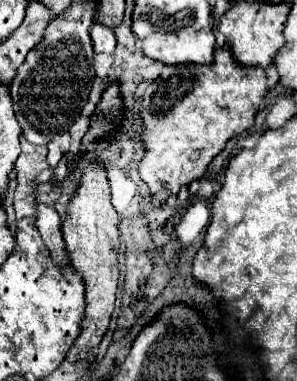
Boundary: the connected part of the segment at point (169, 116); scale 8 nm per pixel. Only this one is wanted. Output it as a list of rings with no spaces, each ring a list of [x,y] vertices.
[[[227,47],[215,53],[211,65],[163,67],[159,79],[145,89],[139,107],[143,121],[141,143],[145,149],[139,175],[149,187],[153,207],[175,197],[183,185],[201,179],[213,157],[223,151],[225,143],[253,127],[265,93],[265,69],[237,65]]]

